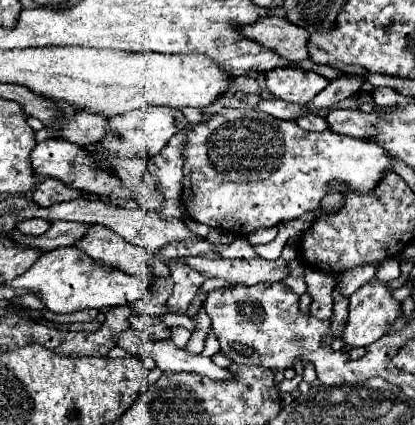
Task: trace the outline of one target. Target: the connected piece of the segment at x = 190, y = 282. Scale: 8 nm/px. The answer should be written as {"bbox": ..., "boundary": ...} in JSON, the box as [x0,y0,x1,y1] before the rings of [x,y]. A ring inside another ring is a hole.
{"bbox":[168,257,204,313],"boundary":[[[184,257],[170,259],[168,267],[170,267],[172,279],[174,279],[174,293],[172,293],[170,301],[168,301],[168,307],[170,307],[172,313],[186,313],[190,301],[194,299],[200,285],[204,283],[204,275],[190,269],[186,265]]]}

